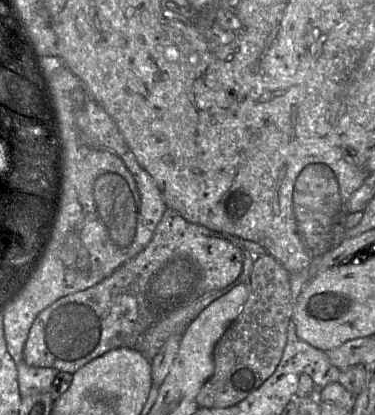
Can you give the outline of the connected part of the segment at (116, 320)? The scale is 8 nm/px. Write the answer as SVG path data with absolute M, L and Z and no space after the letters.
M167 208L146 248L119 267L100 283L83 291L69 294L44 309L35 318L23 349L30 366L54 368L74 374L79 368L119 347L132 347L140 334L169 312L197 300L210 291L233 285L244 264L243 239L191 223L178 212Z

